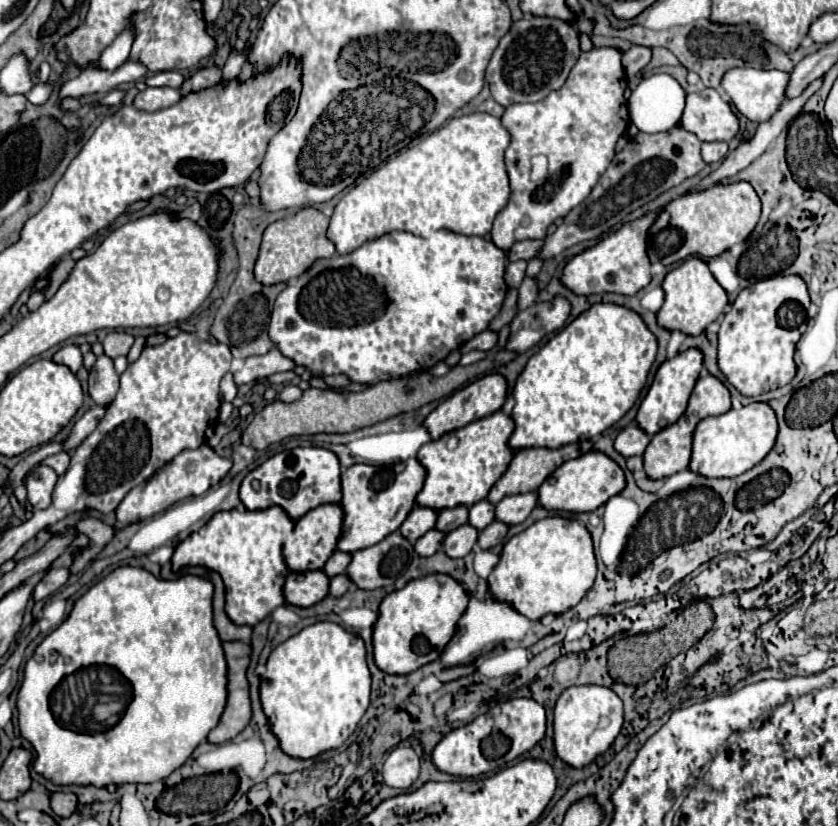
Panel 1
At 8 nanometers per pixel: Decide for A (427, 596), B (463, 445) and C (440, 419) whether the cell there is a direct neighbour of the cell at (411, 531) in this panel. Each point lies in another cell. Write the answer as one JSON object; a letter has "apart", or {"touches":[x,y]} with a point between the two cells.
{"A":"apart","B":{"touches":[427,507]},"C":"apart"}

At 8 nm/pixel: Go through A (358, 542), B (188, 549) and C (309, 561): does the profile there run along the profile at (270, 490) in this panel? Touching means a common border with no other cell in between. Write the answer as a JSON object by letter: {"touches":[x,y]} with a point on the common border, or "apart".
{"A":{"touches":[341,486]},"B":{"touches":[270,507]},"C":{"touches":[316,507]}}

